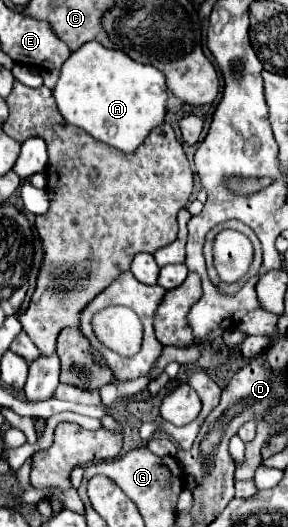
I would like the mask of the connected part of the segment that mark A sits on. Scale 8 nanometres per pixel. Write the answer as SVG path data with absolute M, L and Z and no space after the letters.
M91 41L71 53L63 63L53 97L67 123L85 129L95 139L123 153L133 153L153 129L165 123L169 95L165 77L159 69L135 63L125 53Z

